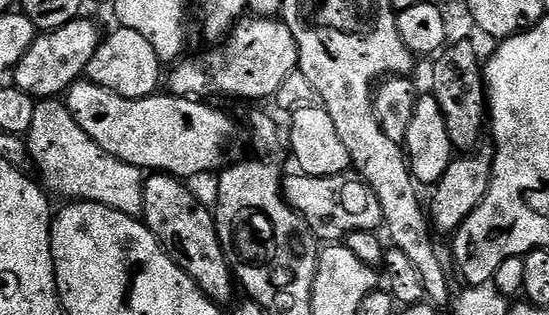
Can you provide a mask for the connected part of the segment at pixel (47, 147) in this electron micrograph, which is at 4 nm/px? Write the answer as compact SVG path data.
M42 99L37 102L36 115L32 115L32 127L25 133L24 141L30 148L30 157L34 160L35 167L42 172L41 184L51 194L59 193L62 197L70 197L66 199L95 201L129 217L141 214L140 170L135 165L117 161L104 152L82 130L80 123L76 123L61 100Z

